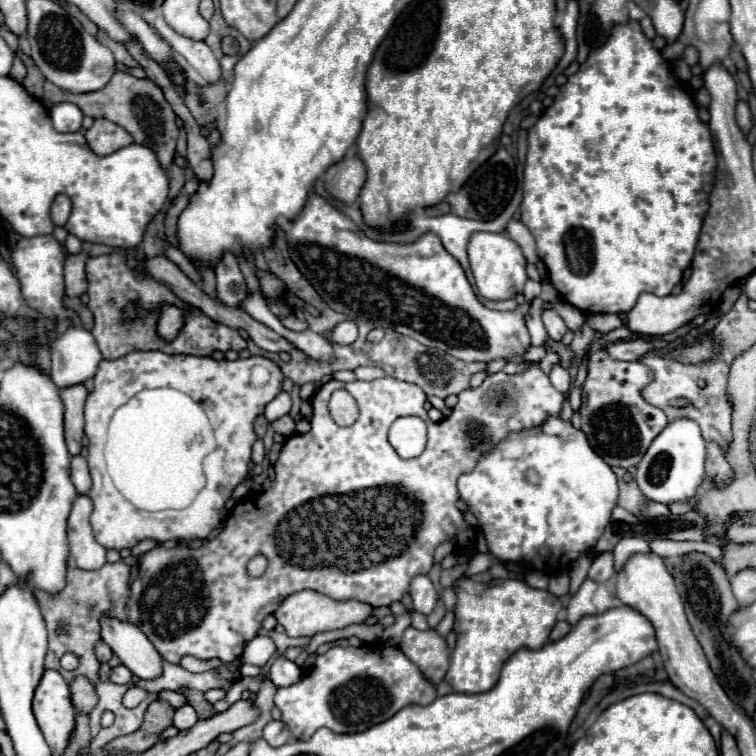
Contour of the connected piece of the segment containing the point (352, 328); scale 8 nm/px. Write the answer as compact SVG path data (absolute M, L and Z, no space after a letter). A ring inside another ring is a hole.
M351 320L339 322L333 330L331 330L331 338L333 344L341 344L341 346L349 346L357 340L357 324Z

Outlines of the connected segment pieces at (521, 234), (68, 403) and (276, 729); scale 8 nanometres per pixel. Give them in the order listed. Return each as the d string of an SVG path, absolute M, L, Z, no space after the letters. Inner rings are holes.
M511 220L511 222L507 224L507 234L509 234L509 238L513 238L513 240L521 246L521 250L523 250L527 262L531 262L531 264L537 264L537 262L539 262L539 256L537 256L537 250L535 250L533 236L531 236L529 228L527 228L523 222Z
M83 384L67 386L65 390L61 390L61 400L65 404L65 440L71 456L77 456L81 452L85 398L87 398L87 388Z
M273 720L263 728L263 738L269 742L269 746L283 746L285 742L291 740L291 734L283 722Z

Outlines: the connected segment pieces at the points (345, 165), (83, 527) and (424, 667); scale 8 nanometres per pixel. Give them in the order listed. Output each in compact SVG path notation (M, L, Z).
M349 152L341 162L329 166L323 176L327 192L331 192L335 198L347 204L357 202L365 178L367 178L365 164L355 152Z
M79 494L73 502L67 526L71 556L75 558L77 568L83 570L99 570L105 564L105 548L95 540L89 524L91 510L93 510L91 498Z
M409 626L399 648L413 664L419 666L429 682L439 684L445 678L449 670L449 648L445 638L441 638L435 630L421 632Z

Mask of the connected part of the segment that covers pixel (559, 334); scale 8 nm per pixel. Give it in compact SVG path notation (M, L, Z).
M545 310L543 312L543 324L549 332L549 338L553 338L553 340L561 340L567 334L567 326L555 310Z

